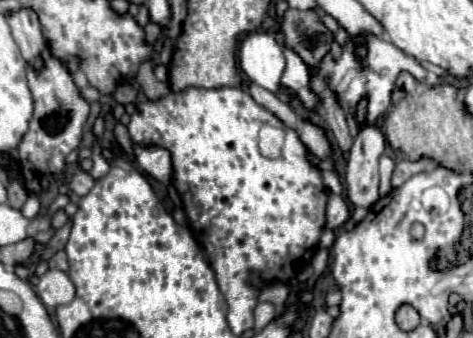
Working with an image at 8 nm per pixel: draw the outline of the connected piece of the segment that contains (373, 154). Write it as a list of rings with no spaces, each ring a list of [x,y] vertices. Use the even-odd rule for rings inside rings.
[[[360,99],[356,103],[356,111],[354,111],[354,119],[358,125],[358,135],[354,137],[354,145],[350,149],[350,157],[348,157],[348,167],[346,167],[346,195],[352,201],[354,207],[366,207],[370,209],[380,197],[378,197],[378,159],[384,155],[386,149],[386,139],[384,133],[378,125],[370,125],[366,123],[366,99]]]

